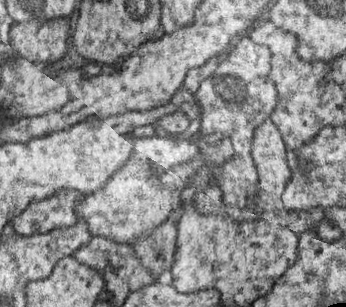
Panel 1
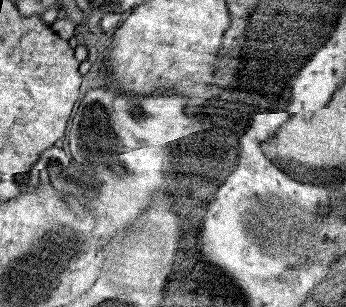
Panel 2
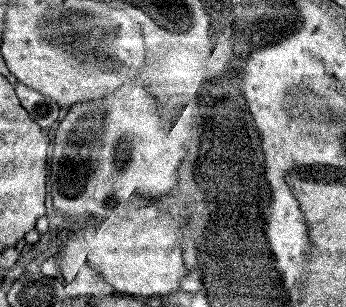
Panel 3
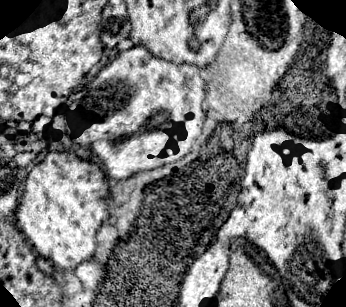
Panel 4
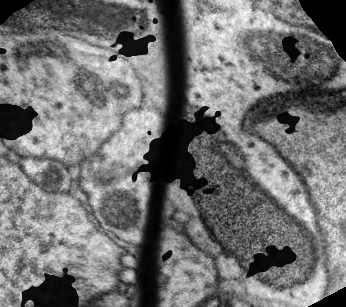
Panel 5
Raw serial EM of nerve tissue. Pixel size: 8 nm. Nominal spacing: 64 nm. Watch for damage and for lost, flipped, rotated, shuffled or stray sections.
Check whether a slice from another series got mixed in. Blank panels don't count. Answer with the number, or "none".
1

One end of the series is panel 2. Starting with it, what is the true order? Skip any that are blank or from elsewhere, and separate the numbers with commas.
2, 3, 4, 5

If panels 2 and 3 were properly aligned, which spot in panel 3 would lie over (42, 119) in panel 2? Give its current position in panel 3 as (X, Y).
(19, 153)

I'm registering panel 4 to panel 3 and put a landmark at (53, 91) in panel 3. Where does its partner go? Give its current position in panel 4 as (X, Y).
(138, 18)

